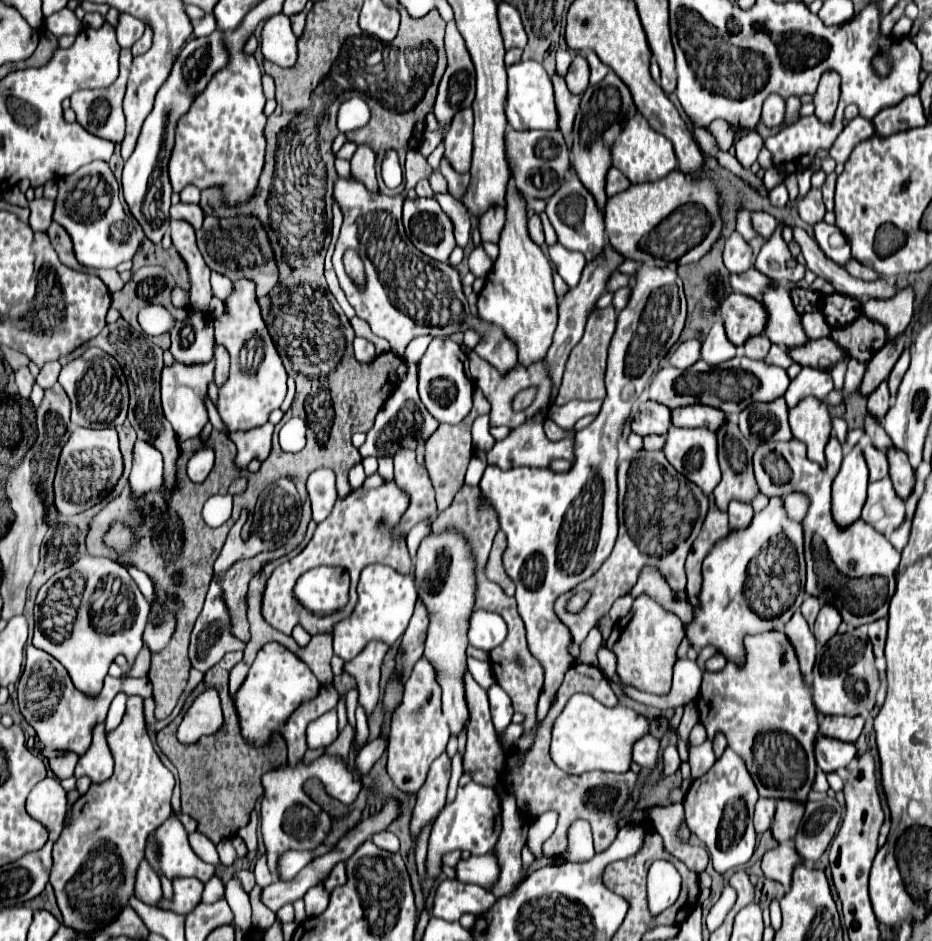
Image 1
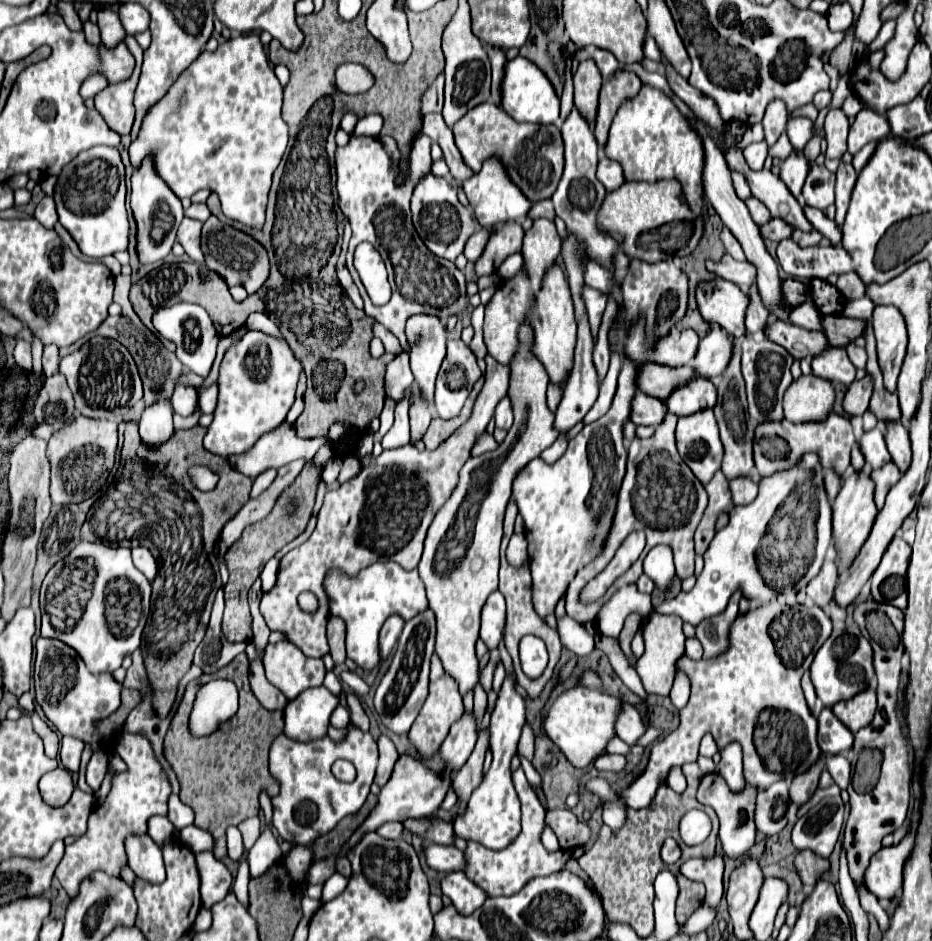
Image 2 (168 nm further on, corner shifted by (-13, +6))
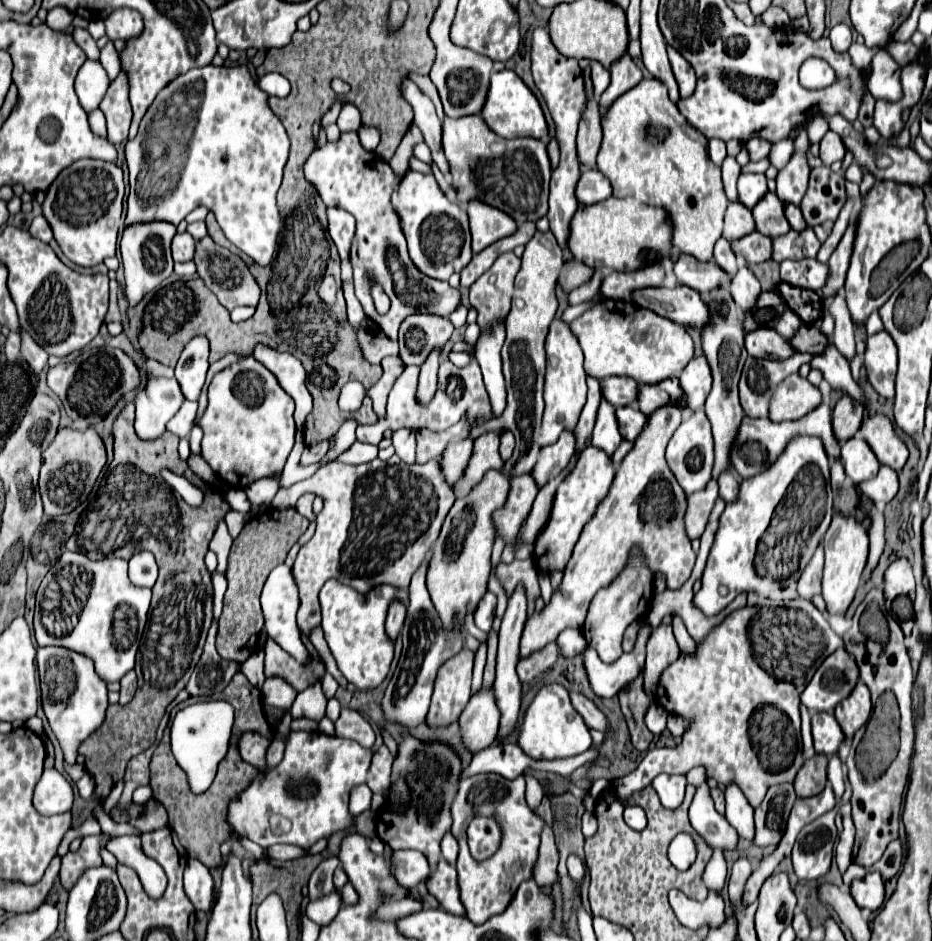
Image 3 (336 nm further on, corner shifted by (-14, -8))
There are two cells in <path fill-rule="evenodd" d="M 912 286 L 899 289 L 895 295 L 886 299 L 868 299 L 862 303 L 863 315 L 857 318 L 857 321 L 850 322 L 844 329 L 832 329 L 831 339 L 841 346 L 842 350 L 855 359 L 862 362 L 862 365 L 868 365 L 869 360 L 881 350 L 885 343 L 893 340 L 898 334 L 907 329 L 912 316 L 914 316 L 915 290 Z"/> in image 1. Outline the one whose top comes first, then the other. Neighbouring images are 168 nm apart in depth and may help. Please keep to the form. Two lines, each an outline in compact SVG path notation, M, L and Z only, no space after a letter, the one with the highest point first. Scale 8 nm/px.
M912 286L899 289L886 299L868 299L862 303L863 315L880 322L888 329L888 339L893 340L907 329L914 316L915 290Z
M864 315L844 329L832 329L830 337L845 350L850 359L862 362L862 365L868 365L873 355L889 341L888 329Z

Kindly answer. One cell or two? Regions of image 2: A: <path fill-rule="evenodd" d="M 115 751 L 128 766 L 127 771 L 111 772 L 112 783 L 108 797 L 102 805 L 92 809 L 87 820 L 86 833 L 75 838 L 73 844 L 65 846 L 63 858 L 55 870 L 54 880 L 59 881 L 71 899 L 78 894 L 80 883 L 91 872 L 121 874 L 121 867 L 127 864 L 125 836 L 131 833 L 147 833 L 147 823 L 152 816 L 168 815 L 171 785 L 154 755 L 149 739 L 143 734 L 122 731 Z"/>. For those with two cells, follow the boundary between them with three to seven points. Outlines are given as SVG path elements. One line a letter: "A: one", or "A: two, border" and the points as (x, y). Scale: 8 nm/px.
A: one

